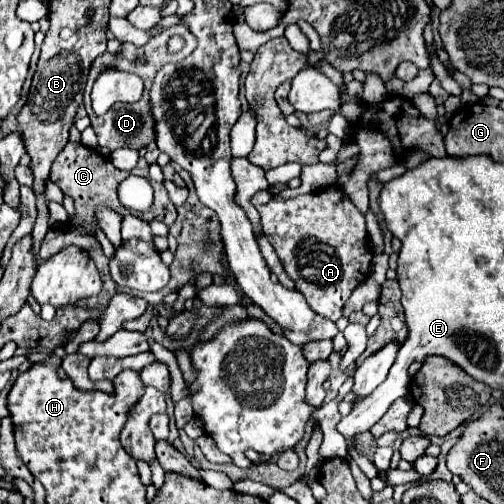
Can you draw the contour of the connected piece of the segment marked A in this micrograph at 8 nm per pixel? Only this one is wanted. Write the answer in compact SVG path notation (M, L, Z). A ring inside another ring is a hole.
M337 183L293 199L273 197L269 203L259 205L257 211L263 231L285 273L293 279L295 289L305 295L307 305L317 315L337 321L353 289L369 275L373 251L369 247L365 215Z

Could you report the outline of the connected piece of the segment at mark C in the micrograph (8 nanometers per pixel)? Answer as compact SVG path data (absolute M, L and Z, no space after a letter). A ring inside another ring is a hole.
M67 143L65 149L57 155L57 159L53 161L53 167L51 167L51 181L65 193L69 195L73 201L75 201L75 209L77 209L77 217L75 219L69 219L63 229L73 229L73 231L79 231L83 233L83 229L79 225L87 225L91 229L97 229L97 223L95 223L95 209L101 207L101 205L107 205L107 207L113 207L115 211L119 211L121 215L127 215L129 211L119 203L117 199L117 187L119 183L129 177L129 171L119 171L113 167L113 163L103 157L99 151L95 149L87 149L85 145L81 143Z

